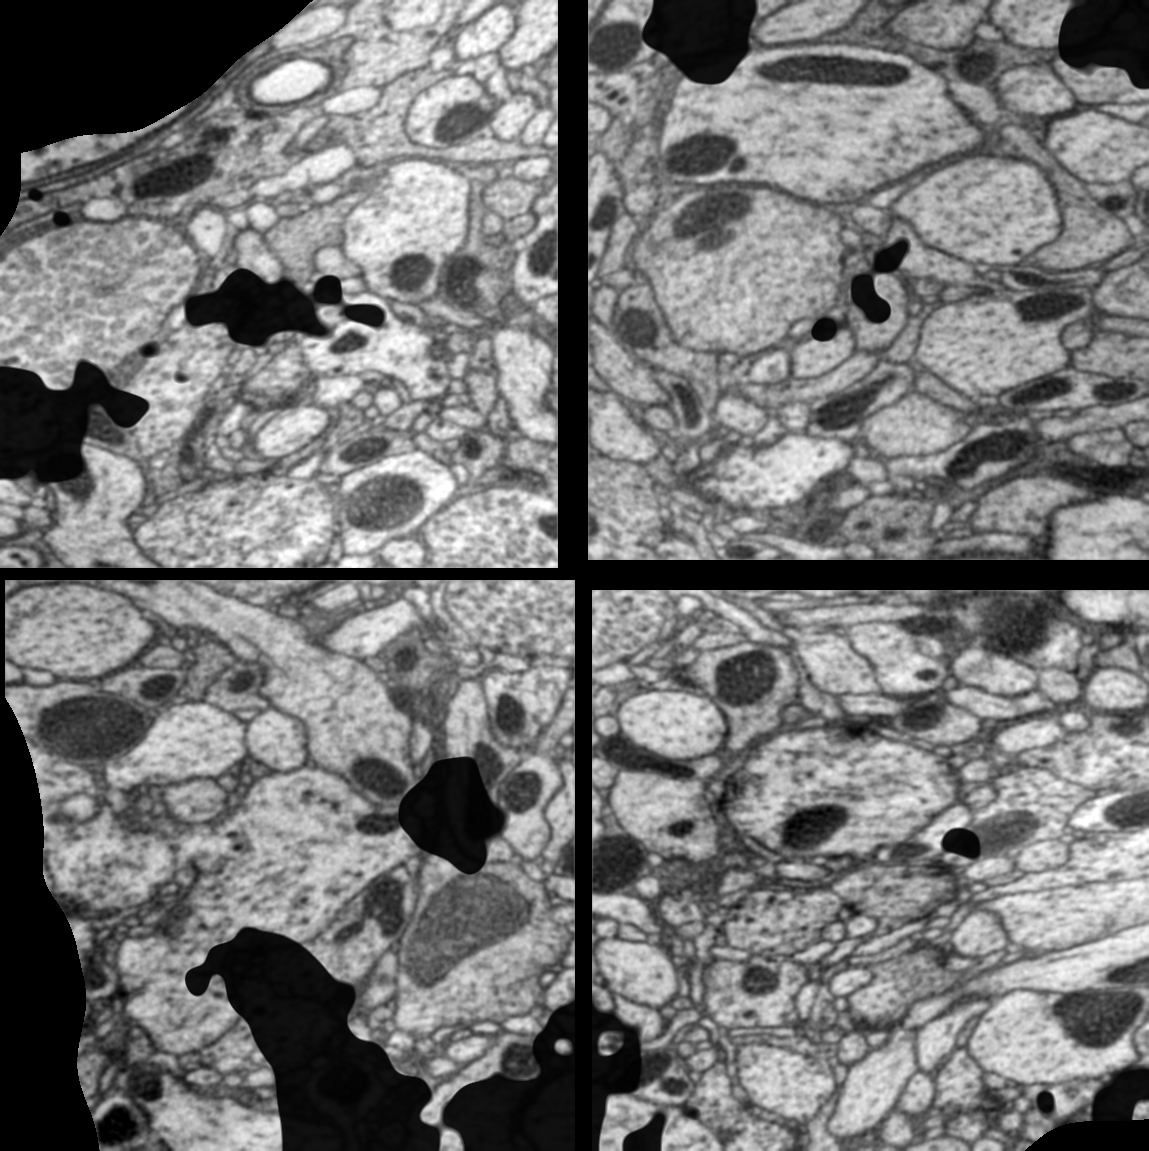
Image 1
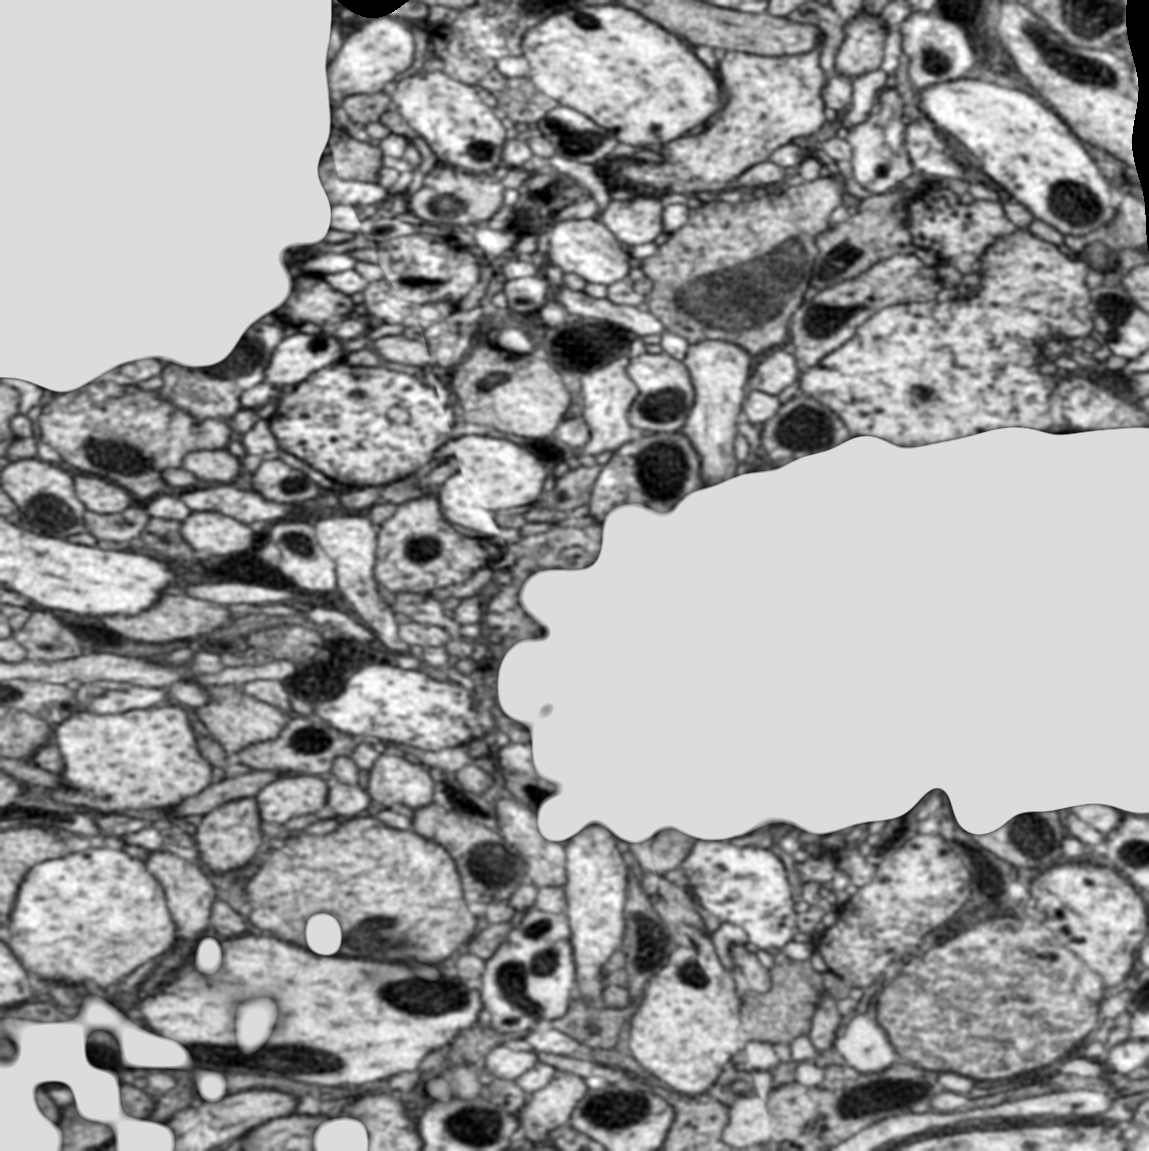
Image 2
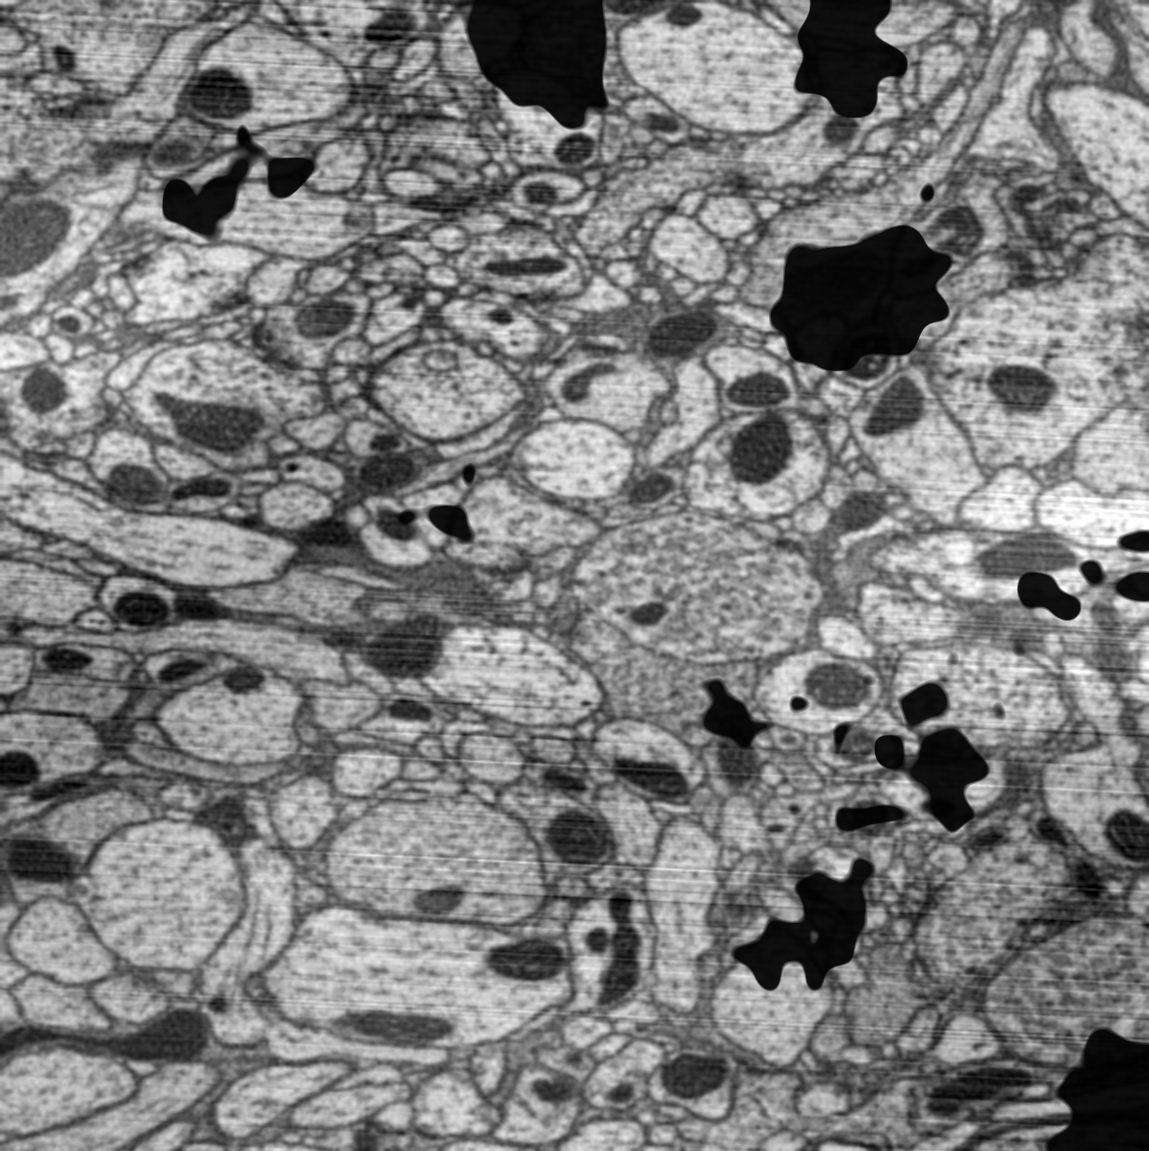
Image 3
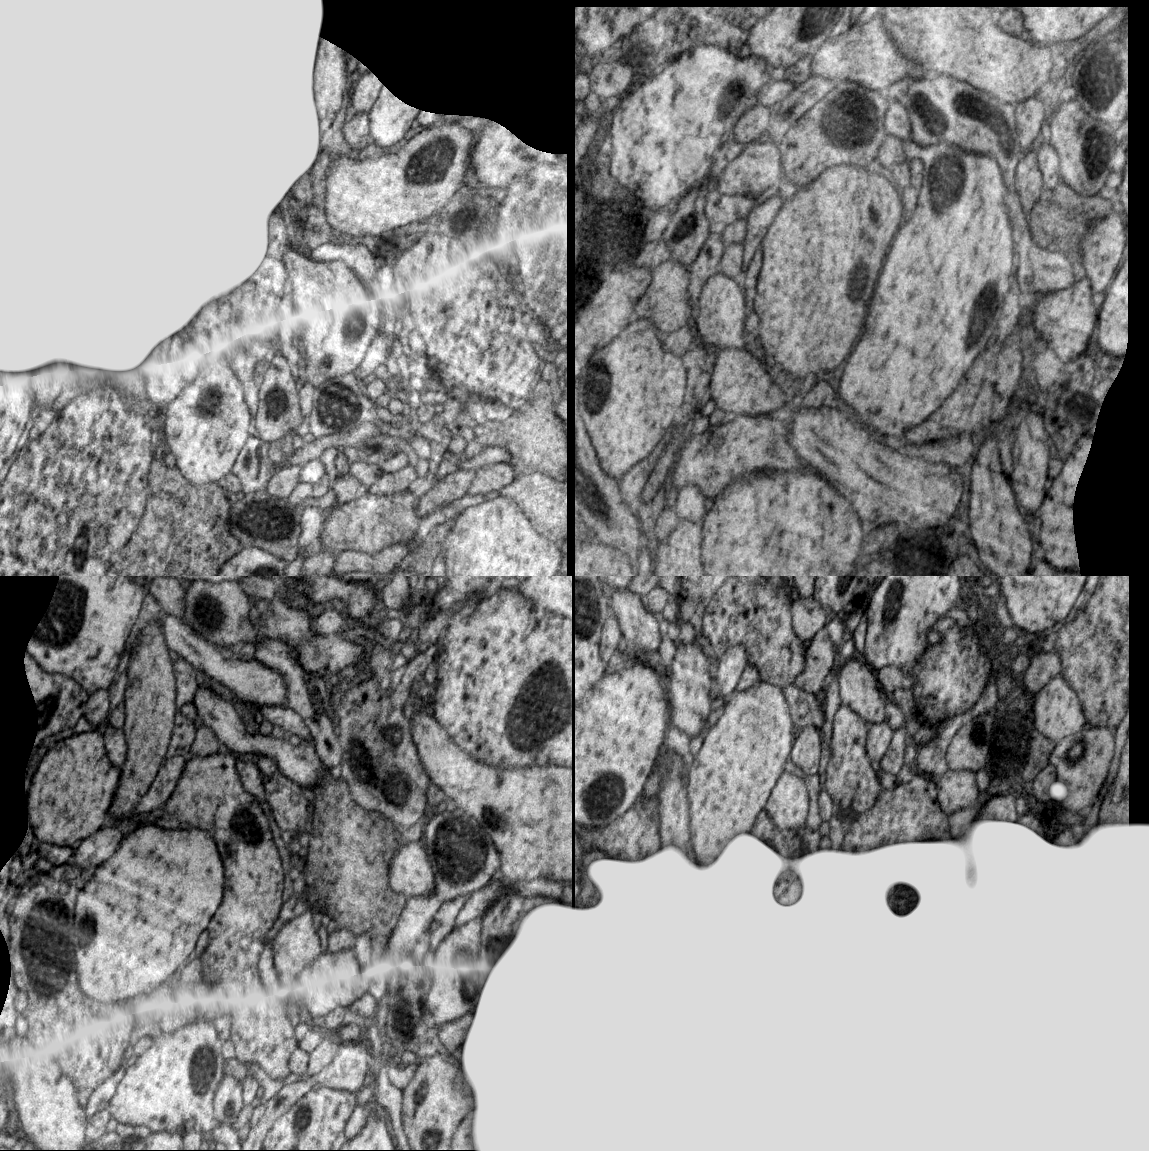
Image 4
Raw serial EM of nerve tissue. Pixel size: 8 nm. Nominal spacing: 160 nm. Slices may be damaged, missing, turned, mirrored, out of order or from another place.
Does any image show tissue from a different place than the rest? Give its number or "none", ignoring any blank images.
none

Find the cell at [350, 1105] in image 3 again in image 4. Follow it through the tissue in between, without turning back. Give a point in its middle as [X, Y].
[1030, 453]

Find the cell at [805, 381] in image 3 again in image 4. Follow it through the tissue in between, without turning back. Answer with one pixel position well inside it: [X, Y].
[409, 871]

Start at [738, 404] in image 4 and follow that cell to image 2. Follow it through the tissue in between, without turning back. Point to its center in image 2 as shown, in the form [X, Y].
[227, 839]

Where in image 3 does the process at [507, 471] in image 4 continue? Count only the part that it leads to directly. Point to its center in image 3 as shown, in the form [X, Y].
[850, 974]

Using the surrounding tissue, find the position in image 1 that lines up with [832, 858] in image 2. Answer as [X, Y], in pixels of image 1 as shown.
[260, 383]

